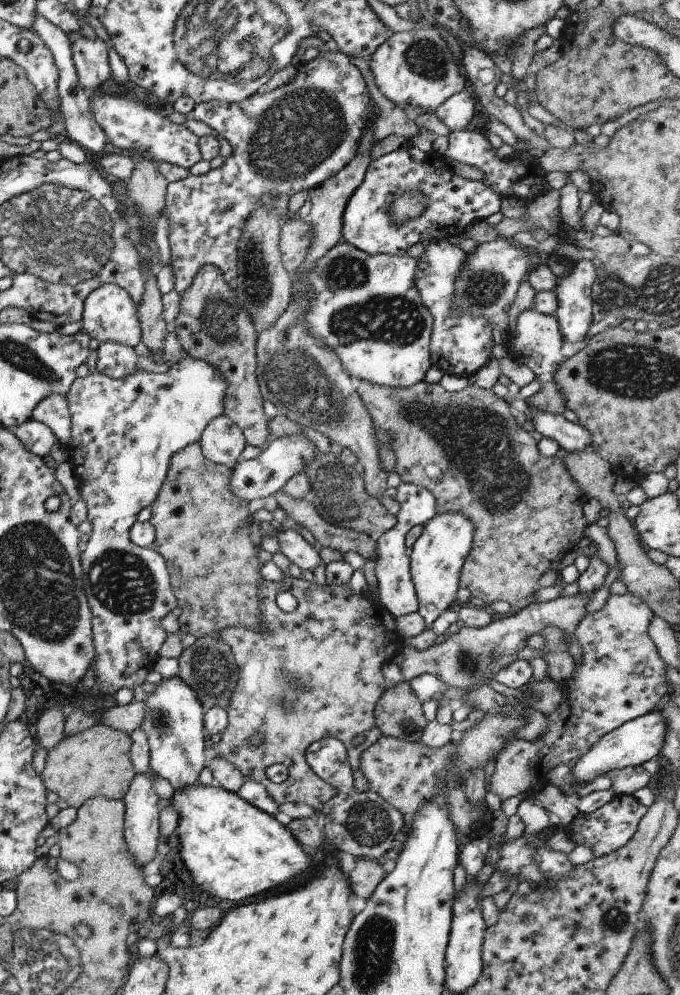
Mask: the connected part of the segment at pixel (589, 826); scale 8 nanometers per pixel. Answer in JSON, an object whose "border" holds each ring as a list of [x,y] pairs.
{"border":[[[616,793],[609,802],[603,804],[598,810],[590,814],[578,813],[571,824],[565,828],[566,837],[577,846],[585,844],[591,848],[591,858],[597,858],[613,853],[623,847],[636,832],[641,816],[647,812],[647,807],[639,804],[632,795]]]}

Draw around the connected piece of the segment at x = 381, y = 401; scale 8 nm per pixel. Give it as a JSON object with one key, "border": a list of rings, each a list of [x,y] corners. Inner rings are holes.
{"border":[[[357,380],[358,396],[363,404],[369,418],[374,426],[379,426],[382,430],[387,430],[393,440],[391,440],[391,450],[395,456],[394,472],[398,474],[401,483],[415,484],[425,490],[429,490],[435,496],[437,502],[437,513],[439,512],[463,512],[465,516],[471,518],[474,529],[474,540],[472,542],[470,555],[463,562],[459,574],[458,587],[466,588],[470,597],[479,598],[483,605],[488,605],[495,601],[506,602],[512,612],[516,612],[531,606],[535,603],[534,593],[539,589],[538,580],[548,569],[552,568],[561,557],[575,550],[575,546],[584,538],[583,532],[587,526],[585,517],[582,514],[582,505],[585,502],[583,492],[575,484],[575,480],[565,470],[562,460],[555,456],[541,456],[537,449],[537,437],[529,428],[523,428],[515,423],[515,413],[509,408],[502,398],[493,394],[491,389],[481,389],[477,386],[468,385],[459,392],[447,392],[438,383],[428,384],[425,380],[413,384],[408,388],[392,388],[389,386],[378,386],[367,382],[367,380]]]}

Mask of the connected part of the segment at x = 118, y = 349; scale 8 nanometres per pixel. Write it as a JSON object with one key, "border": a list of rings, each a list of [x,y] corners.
{"border":[[[101,342],[96,349],[97,359],[94,370],[103,372],[111,379],[125,380],[125,376],[137,372],[137,352],[131,346],[118,344],[117,342]]]}

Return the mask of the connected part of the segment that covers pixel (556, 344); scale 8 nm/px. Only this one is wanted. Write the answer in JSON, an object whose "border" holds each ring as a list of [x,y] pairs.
{"border":[[[532,309],[524,310],[519,314],[515,330],[512,333],[509,332],[508,338],[503,343],[507,353],[529,368],[535,377],[557,372],[559,364],[564,360],[560,350],[562,345],[563,340],[555,316],[540,314]]]}

